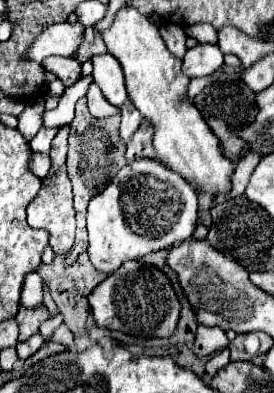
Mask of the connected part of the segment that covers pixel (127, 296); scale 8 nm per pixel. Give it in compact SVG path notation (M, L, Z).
M140 261L122 263L120 271L114 271L92 289L88 303L98 327L136 337L168 337L174 333L180 317L180 303L168 277L160 269Z

